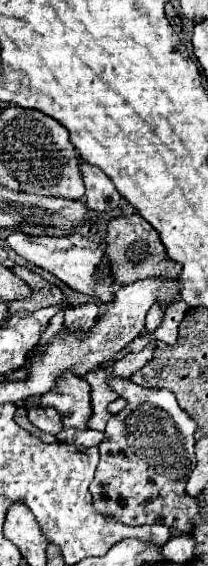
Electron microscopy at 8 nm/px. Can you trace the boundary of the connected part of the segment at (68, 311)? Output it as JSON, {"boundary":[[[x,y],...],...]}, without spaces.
{"boundary":[[[93,300],[79,304],[79,306],[69,306],[69,308],[65,308],[65,326],[73,328],[73,330],[89,330],[89,326],[93,326],[97,314],[99,314],[99,304]]]}

